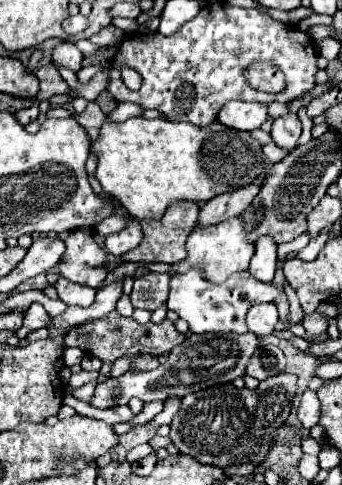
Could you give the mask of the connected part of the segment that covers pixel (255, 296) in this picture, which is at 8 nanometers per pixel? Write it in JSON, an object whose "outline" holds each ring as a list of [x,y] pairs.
{"outline":[[[191,270],[185,274],[175,274],[169,282],[169,300],[167,308],[175,310],[179,318],[189,322],[189,330],[195,334],[203,332],[247,332],[245,314],[251,306],[273,302],[277,296],[277,288],[273,284],[263,284],[255,280],[249,272],[237,272],[231,280],[223,284],[211,284],[199,276],[199,272]]]}

